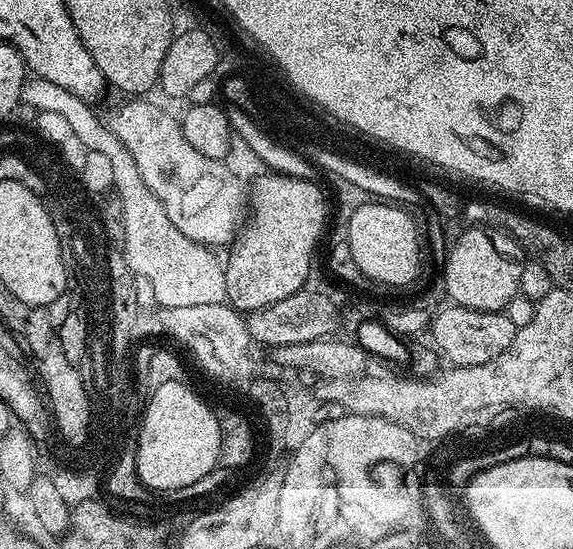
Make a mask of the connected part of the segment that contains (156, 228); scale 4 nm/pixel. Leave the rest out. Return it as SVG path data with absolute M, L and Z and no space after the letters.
M33 76L27 77L22 84L21 101L27 102L34 112L57 112L62 119L68 120L86 150L104 152L104 156L112 160L114 190L122 207L122 218L127 223L129 256L139 266L139 270L147 273L155 303L159 307L195 307L196 304L226 302L226 271L220 258L214 255L217 253L211 247L202 246L184 236L184 232L180 232L180 228L168 220L160 200L156 200L148 184L144 184L140 168L136 168L136 160L132 160L132 152L128 152L128 148L116 140L100 114L98 118L91 103L80 100L80 96L72 96L72 92L60 88L60 84L52 84L52 80Z

